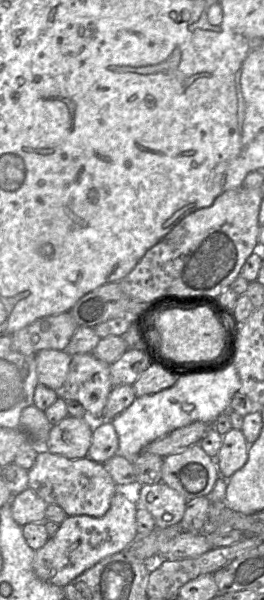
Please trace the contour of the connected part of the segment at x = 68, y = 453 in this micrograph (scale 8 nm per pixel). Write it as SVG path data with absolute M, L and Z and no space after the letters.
M68 415L51 427L43 448L68 459L81 459L88 455L92 436L93 421L88 416Z

